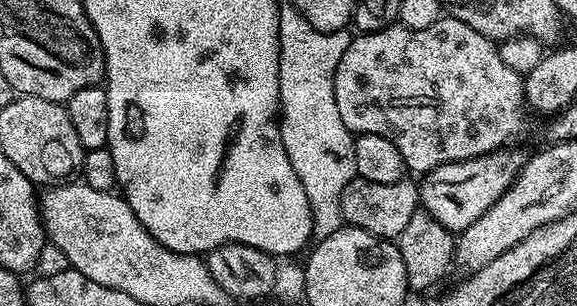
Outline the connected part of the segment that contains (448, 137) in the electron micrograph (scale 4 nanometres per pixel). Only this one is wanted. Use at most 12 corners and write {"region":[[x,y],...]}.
{"region":[[458,18],[351,37],[340,120],[407,171],[509,147],[523,75]]}

